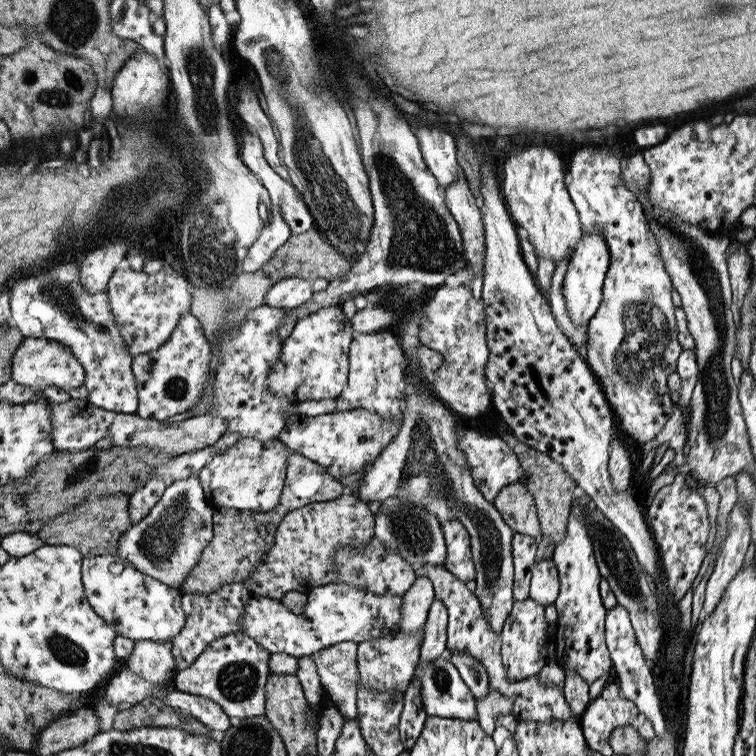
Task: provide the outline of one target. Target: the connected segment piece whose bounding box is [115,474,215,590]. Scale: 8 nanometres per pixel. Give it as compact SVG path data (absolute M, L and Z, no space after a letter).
M199 474L185 480L175 480L165 488L161 500L151 508L147 518L131 524L119 538L117 556L131 562L139 572L159 580L165 586L179 590L187 574L199 564L203 550L213 540L213 504L207 500Z

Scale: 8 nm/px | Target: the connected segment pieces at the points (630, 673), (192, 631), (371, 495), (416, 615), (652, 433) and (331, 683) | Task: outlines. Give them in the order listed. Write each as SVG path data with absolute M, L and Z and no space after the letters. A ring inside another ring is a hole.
M615 606L611 610L607 610L607 618L605 618L605 644L613 662L613 680L617 680L623 686L623 696L627 696L627 700L631 700L633 704L639 704L639 712L643 712L641 716L647 718L647 722L651 722L655 736L661 738L665 734L665 716L663 716L663 708L661 708L661 698L657 694L657 688L653 684L655 676L653 672L649 672L649 666L645 664L645 658L641 658L641 648L635 642L635 632L633 626L623 610L623 606Z
M231 582L227 586L223 586L217 592L209 592L209 594L185 594L181 596L181 606L185 612L185 624L183 630L171 640L173 642L173 660L175 660L175 670L181 672L185 668L189 668L193 664L193 660L197 660L197 656L215 640L225 638L231 632L239 632L243 628L243 610L245 604L251 600L249 590L245 588L243 582Z
M423 380L415 394L405 394L401 410L405 414L405 424L399 430L399 436L383 450L369 470L363 472L353 496L365 504L379 504L389 496L399 496L401 504L407 500L409 504L417 502L425 506L427 520L429 516L437 516L441 524L459 518L471 534L473 562L477 568L473 594L483 598L483 610L491 614L491 626L501 632L515 600L515 530L505 522L495 504L487 502L487 498L473 484L473 476L469 476L471 468L465 466L467 458L455 444L453 416L439 398L429 394L427 386L423 386Z
M425 576L415 578L413 586L403 594L403 602L403 622L399 630L419 632L427 622L427 612L431 610L431 604L435 602L433 584Z
M595 144L579 148L571 160L571 200L575 200L575 208L579 208L579 216L583 222L583 232L599 230L607 236L609 250L613 252L611 270L603 288L603 302L597 314L589 320L587 330L587 362L599 374L599 382L607 390L607 398L619 416L621 430L637 442L653 440L669 420L673 412L671 396L667 394L667 376L673 372L673 364L677 362L683 348L677 344L677 328L675 328L675 306L671 302L671 278L667 276L661 256L659 244L649 230L649 222L645 218L645 210L637 202L637 194L631 194L623 182L623 148L619 144ZM661 362L667 362L669 368L663 370Z
M339 642L317 654L311 654L315 666L319 668L319 680L323 680L323 690L329 694L331 702L353 712L357 708L359 690L359 644Z

